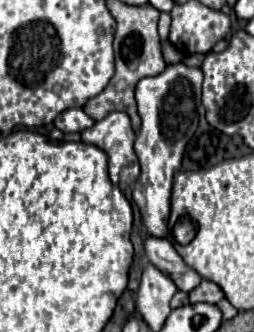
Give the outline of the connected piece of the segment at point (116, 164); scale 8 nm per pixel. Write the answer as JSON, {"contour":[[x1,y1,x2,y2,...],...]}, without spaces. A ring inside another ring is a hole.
{"contour":[[110,112,82,132,82,142,94,144,108,154,108,174,114,184,132,184,140,176,138,156,132,148,134,138,130,118,124,112]]}

